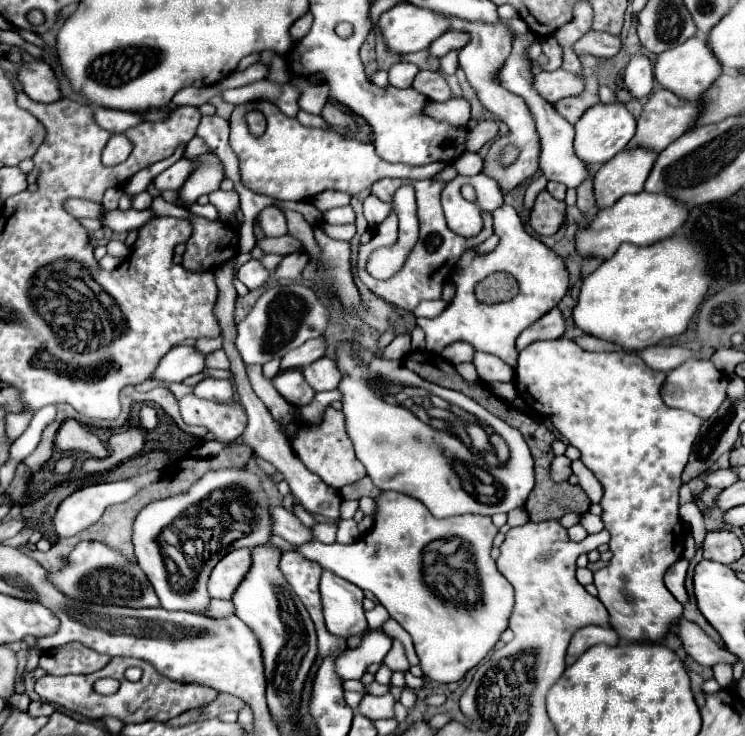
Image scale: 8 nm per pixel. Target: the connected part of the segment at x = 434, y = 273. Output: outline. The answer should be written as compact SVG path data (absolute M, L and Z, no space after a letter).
M384 178L380 181L376 181L372 185L372 193L384 202L392 202L393 195L400 185L412 185L414 191L416 191L416 213L418 213L418 221L420 221L420 239L416 243L416 247L412 249L412 255L408 257L406 261L406 267L402 267L402 271L398 271L398 275L394 275L392 279L388 281L374 281L368 273L366 273L366 261L370 257L370 253L378 247L384 247L384 245L392 245L396 241L396 235L398 235L398 217L396 213L392 211L378 227L376 227L376 233L372 237L370 243L366 245L360 245L358 249L358 275L360 275L360 281L378 297L382 297L384 301L404 309L404 311L414 311L418 307L420 301L424 299L440 299L442 297L442 287L446 283L446 279L450 277L450 273L454 271L458 259L462 257L464 251L480 245L482 241L486 241L494 231L492 231L492 214L488 211L482 213L484 229L480 235L476 237L470 237L470 239L464 239L460 235L454 235L448 225L446 225L446 219L444 219L444 213L442 213L442 207L440 207L440 193L444 189L444 181L438 181L438 179L426 179L426 181L414 181L414 179L395 179Z

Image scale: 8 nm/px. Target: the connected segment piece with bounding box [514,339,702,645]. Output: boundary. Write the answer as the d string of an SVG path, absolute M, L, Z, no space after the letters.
M554 339L554 341L536 341L532 345L528 345L526 349L520 351L520 357L518 357L518 367L516 367L516 389L518 393L524 395L524 399L542 415L550 417L550 421L554 423L554 427L566 437L566 441L574 447L580 449L582 453L582 463L594 471L594 475L598 477L598 481L604 485L604 497L600 501L604 513L602 513L602 521L604 521L604 529L612 535L610 539L610 551L612 551L612 559L606 567L598 569L594 573L594 585L598 589L598 599L604 603L608 615L610 615L610 625L612 629L618 633L618 639L620 643L656 643L660 641L674 625L676 621L680 619L682 615L682 605L674 599L674 595L664 587L664 571L676 561L682 557L682 549L684 549L684 527L682 527L682 521L680 521L680 515L678 515L678 489L682 485L680 481L680 475L688 463L688 457L690 457L690 451L692 451L692 443L700 431L700 425L702 425L702 419L688 413L688 411L682 411L682 409L672 409L668 407L662 397L660 397L660 387L666 379L666 373L662 371L654 371L650 369L638 355L634 353L588 353L584 349L580 349L574 341L570 339Z

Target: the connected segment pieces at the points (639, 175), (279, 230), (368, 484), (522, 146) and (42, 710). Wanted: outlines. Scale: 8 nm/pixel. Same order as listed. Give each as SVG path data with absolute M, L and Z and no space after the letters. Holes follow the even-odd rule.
M624 147L616 159L610 159L608 163L604 163L600 167L598 173L594 173L594 191L596 191L596 201L600 203L600 207L610 207L612 203L616 203L620 197L628 195L628 193L640 193L644 189L644 181L648 179L652 165L656 161L658 153L644 149L644 147Z
M266 207L260 217L258 217L258 223L262 227L262 231L266 233L266 237L282 237L288 233L288 227L286 227L286 217L284 213L278 209L278 207Z
M368 477L360 479L358 483L352 483L352 485L340 489L340 495L342 495L344 499L360 499L360 497L372 497L372 499L378 499L380 493L382 493L382 491L380 491Z
M454 17L454 19L452 19L452 29L456 29L456 27L466 27L464 31L468 31L470 37L472 37L472 41L470 41L466 47L460 49L460 67L462 67L462 71L466 73L468 83L470 83L472 89L476 91L476 95L478 95L480 103L484 105L484 109L488 109L490 113L494 113L494 115L496 115L502 123L506 123L508 129L510 129L508 135L498 137L498 139L490 145L490 149L488 149L488 153L486 153L486 157L484 157L482 173L488 175L488 177L492 177L492 179L496 179L502 191L512 191L512 189L518 187L522 181L534 177L534 173L538 171L540 145L538 145L538 135L536 135L534 119L532 119L532 115L530 115L530 111L528 111L524 99L520 99L518 95L512 95L512 93L510 93L508 89L504 89L494 77L498 75L498 71L502 69L506 57L508 57L510 51L512 51L512 29L508 29L508 27L522 27L522 33L526 33L526 31L528 31L528 25L526 25L520 17L508 19L508 21L500 21L500 23L492 25L492 27L482 25L482 23L468 23L468 21L462 21L462 19L456 19L456 17ZM510 143L520 149L520 157L518 157L518 161L516 161L514 165L502 167L496 157L498 157L500 149L502 149L504 145L510 145Z
M32 701L30 703L30 707L28 707L28 713L32 715L32 717L40 717L40 715L52 715L54 713L54 709L52 709L52 705L50 703L44 703L44 701Z

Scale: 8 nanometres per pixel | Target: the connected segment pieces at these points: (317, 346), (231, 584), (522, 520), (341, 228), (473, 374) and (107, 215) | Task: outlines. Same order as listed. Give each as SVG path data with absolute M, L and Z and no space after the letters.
M316 337L312 341L306 341L298 349L292 349L288 355L284 355L282 369L300 369L300 367L314 363L316 359L320 359L324 355L326 355L326 341L324 341L324 337Z
M230 551L224 555L218 565L210 573L208 581L208 595L212 599L230 599L240 579L248 573L250 567L250 551Z
M524 507L516 508L508 513L507 524L510 527L522 526L528 521L529 515Z
M321 224L321 228L331 238L350 241L356 234L355 224L330 225Z
M466 362L458 364L456 366L456 370L464 379L466 379L466 381L470 383L475 383L476 381L479 381L478 373L473 363Z
M104 209L104 215L100 215L100 223L102 227L112 229L114 233L122 233L122 231L132 231L142 227L148 219L152 219L154 213L150 209L146 211L136 211L136 209Z

